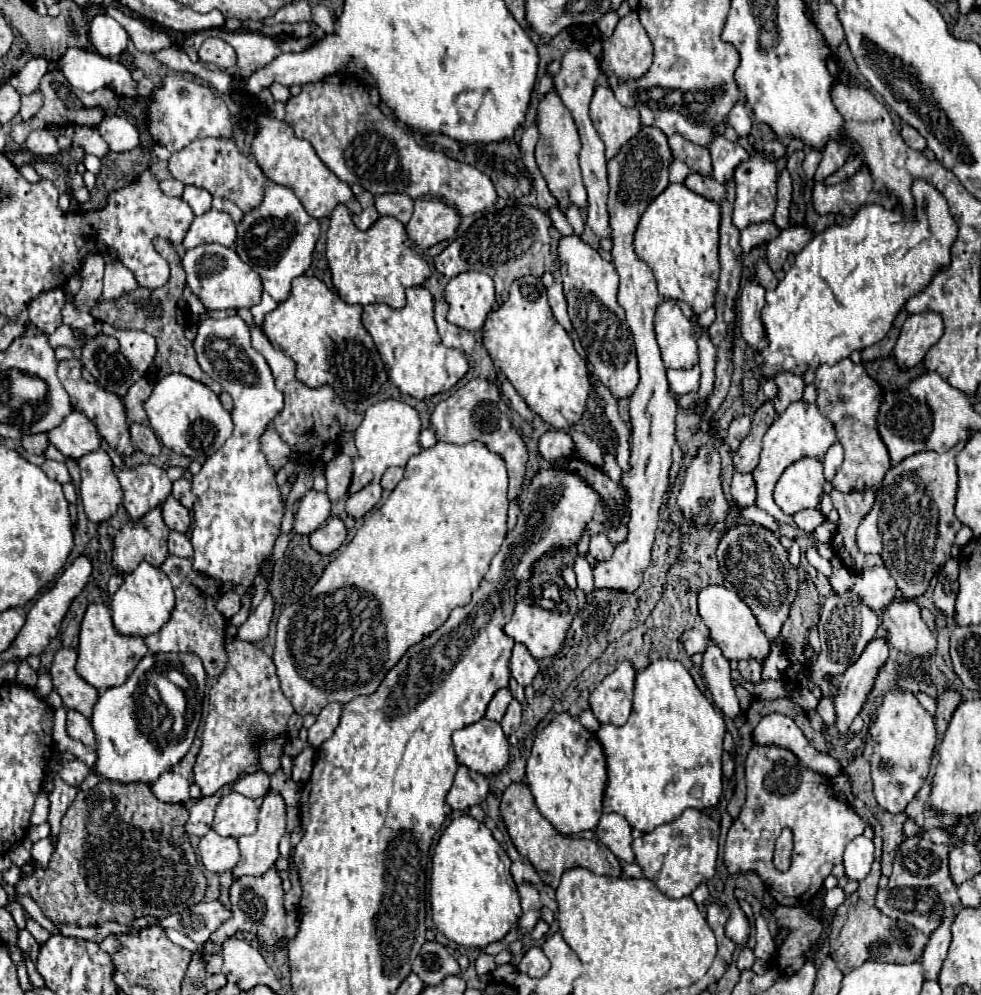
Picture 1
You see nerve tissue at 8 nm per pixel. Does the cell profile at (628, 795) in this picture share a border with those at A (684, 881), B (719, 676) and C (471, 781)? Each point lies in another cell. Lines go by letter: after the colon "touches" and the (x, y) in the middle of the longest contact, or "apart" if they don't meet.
A: touches (676, 818)
B: touches (717, 710)
C: apart

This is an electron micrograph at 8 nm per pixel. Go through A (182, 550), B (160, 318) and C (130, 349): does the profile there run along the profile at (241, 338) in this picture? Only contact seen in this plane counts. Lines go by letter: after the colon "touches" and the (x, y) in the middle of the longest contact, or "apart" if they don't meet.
A: touches (191, 545)
B: touches (203, 370)
C: apart

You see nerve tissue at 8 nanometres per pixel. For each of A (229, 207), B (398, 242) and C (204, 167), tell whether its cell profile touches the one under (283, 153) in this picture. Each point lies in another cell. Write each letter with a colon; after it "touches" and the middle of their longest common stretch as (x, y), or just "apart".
A: apart
B: touches (339, 204)
C: touches (261, 169)

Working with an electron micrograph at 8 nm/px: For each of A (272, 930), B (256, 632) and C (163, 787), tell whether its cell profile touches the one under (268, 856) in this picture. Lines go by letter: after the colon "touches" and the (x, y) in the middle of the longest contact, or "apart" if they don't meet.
A: touches (254, 876)
B: apart
C: apart

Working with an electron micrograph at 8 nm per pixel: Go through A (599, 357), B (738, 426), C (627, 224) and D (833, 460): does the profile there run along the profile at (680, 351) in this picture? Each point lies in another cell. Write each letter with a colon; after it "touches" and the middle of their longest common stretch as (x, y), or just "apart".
A: apart
B: apart
C: touches (655, 336)
D: apart

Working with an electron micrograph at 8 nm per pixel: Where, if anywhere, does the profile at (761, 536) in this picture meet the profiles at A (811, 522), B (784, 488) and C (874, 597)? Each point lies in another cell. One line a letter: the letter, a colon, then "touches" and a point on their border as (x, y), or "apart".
A: apart
B: apart
C: apart

